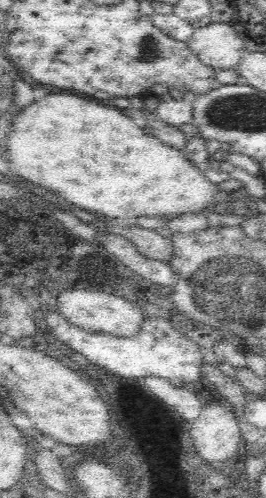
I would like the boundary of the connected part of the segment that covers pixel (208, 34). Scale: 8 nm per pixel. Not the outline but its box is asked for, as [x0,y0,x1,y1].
[187,21,247,70]

